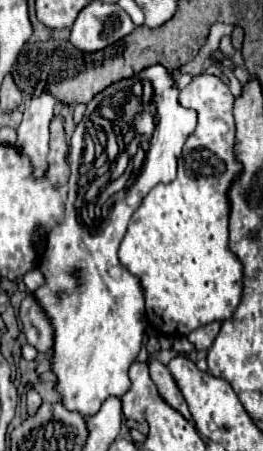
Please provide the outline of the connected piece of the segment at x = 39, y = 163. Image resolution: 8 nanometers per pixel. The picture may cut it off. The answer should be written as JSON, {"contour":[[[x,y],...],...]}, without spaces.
{"contour":[[[52,95],[34,97],[24,109],[24,119],[18,127],[16,149],[26,155],[34,167],[34,177],[48,173],[48,151],[50,151],[50,121],[54,117],[56,99]]]}

